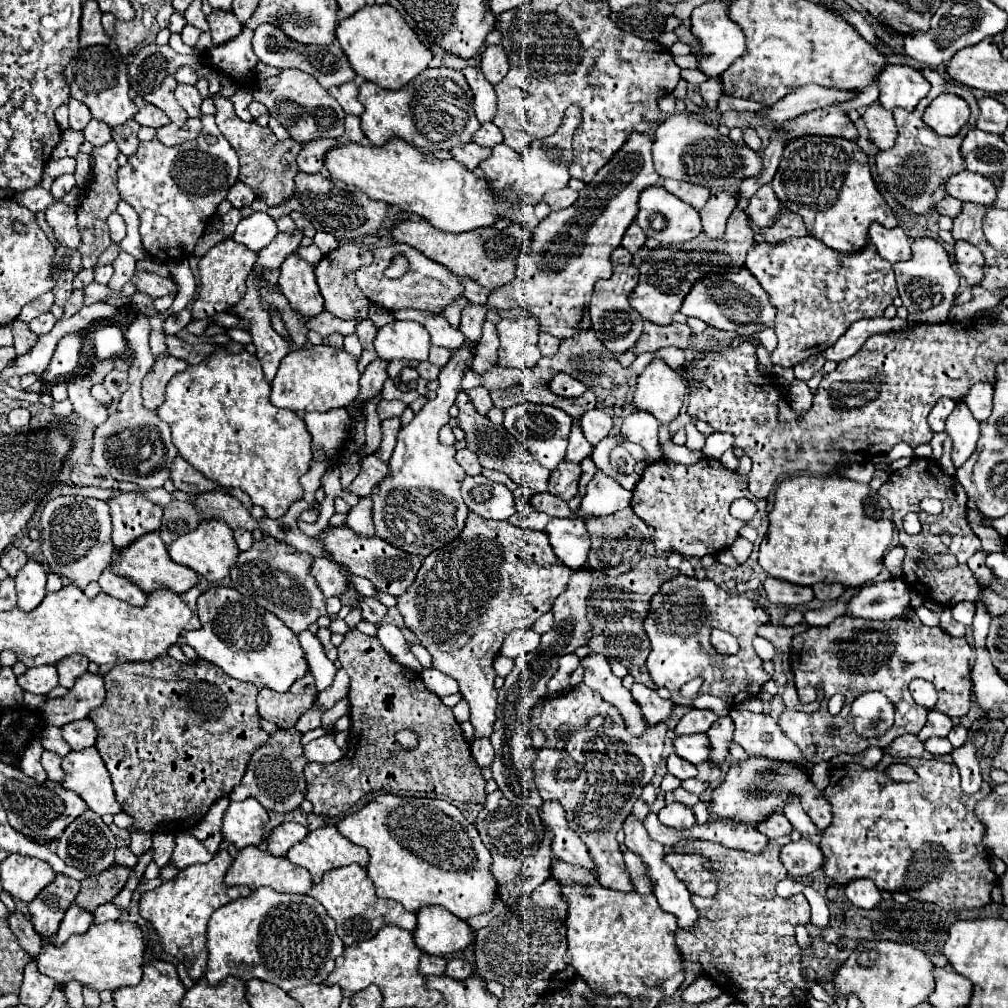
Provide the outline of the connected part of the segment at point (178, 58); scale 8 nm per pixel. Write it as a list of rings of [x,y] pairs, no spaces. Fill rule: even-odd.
[[[149,43],[145,47],[141,47],[133,59],[133,63],[129,65],[129,83],[131,89],[135,91],[135,95],[141,95],[145,101],[153,103],[155,107],[159,107],[161,111],[165,111],[169,115],[169,119],[173,123],[177,123],[179,127],[185,125],[185,121],[189,119],[189,115],[185,113],[185,109],[181,109],[181,105],[177,103],[173,91],[175,91],[175,73],[179,67],[187,65],[187,63],[199,63],[193,55],[179,55],[175,53],[169,45],[157,45],[157,43]]]

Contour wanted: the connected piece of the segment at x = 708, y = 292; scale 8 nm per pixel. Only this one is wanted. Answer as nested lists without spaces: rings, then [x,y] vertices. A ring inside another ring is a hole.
[[[745,267],[733,273],[717,273],[717,277],[703,277],[701,281],[697,281],[697,285],[693,285],[689,295],[685,297],[681,313],[697,317],[711,327],[735,331],[745,337],[755,331],[773,327],[775,321],[775,307],[771,307],[767,293],[761,289],[761,285],[757,285],[757,279],[753,279],[753,275]]]

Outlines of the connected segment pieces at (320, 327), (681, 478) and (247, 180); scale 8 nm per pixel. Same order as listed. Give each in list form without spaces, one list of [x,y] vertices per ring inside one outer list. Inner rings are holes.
[[[323,311],[319,313],[317,317],[309,319],[307,325],[309,325],[309,331],[317,331],[323,339],[331,333],[341,333],[341,335],[349,335],[355,331],[359,321],[343,321],[343,319],[337,319],[335,315],[331,315],[329,311]]]
[[[661,459],[657,463],[647,465],[645,473],[641,475],[641,481],[633,489],[631,509],[647,525],[651,525],[655,529],[653,543],[655,543],[655,549],[657,551],[677,551],[677,553],[681,553],[685,557],[697,557],[697,559],[701,559],[707,553],[715,555],[723,547],[729,547],[735,541],[735,537],[739,535],[739,529],[745,525],[745,521],[733,519],[731,513],[729,513],[729,505],[735,499],[741,499],[741,497],[747,497],[747,499],[751,499],[757,505],[759,511],[757,511],[757,515],[747,525],[759,527],[761,521],[767,515],[767,499],[757,499],[757,497],[753,497],[749,493],[749,489],[747,489],[747,477],[743,477],[743,475],[739,475],[735,471],[725,469],[719,461],[713,461],[713,459],[703,459],[697,465],[679,465],[679,463]]]
[[[221,93],[211,97],[215,101],[215,121],[223,133],[223,137],[231,143],[231,147],[235,149],[239,163],[241,163],[241,171],[239,171],[239,181],[243,181],[245,185],[249,185],[255,193],[257,199],[263,199],[269,207],[281,205],[283,201],[287,201],[293,193],[293,177],[297,173],[297,163],[295,157],[301,151],[301,143],[289,139],[289,141],[279,141],[273,131],[269,127],[261,127],[259,123],[251,121],[245,123],[243,119],[237,117],[233,103],[223,97]]]

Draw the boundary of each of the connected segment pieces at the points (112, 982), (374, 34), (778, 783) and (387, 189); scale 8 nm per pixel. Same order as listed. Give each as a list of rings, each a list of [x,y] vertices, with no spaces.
[[[105,921],[101,925],[91,925],[87,933],[71,937],[63,947],[43,945],[35,963],[43,975],[53,977],[57,983],[65,985],[75,979],[81,985],[89,985],[97,991],[119,989],[125,985],[137,985],[143,971],[143,929],[131,921]]]
[[[365,5],[337,25],[337,41],[355,73],[383,89],[401,89],[431,61],[431,51],[419,41],[407,21],[391,5]]]
[[[749,757],[745,761],[731,763],[727,769],[725,781],[711,793],[709,809],[719,819],[733,817],[733,821],[743,821],[745,825],[757,825],[757,821],[763,821],[765,817],[769,817],[769,813],[781,813],[781,809],[785,807],[785,801],[789,801],[793,793],[801,793],[803,811],[813,819],[815,825],[819,825],[817,831],[821,833],[833,819],[831,805],[825,799],[823,791],[813,785],[809,773],[805,773],[801,765],[793,765],[793,761],[773,761],[769,757]]]
[[[399,137],[389,139],[381,147],[365,147],[361,143],[337,145],[325,153],[325,169],[329,171],[329,177],[355,185],[371,199],[397,205],[401,211],[417,213],[443,231],[461,233],[489,227],[497,217],[505,217],[505,211],[511,207],[509,203],[497,203],[487,181],[465,169],[465,165],[455,159],[441,161],[425,155]]]

